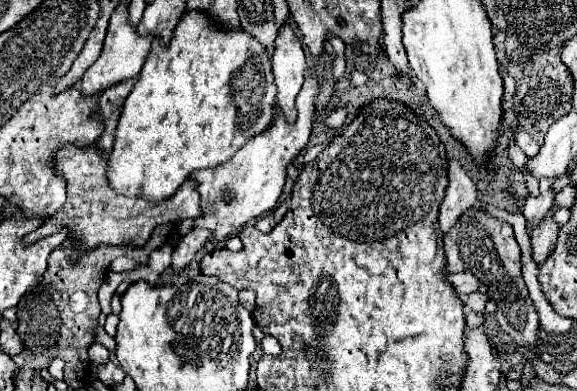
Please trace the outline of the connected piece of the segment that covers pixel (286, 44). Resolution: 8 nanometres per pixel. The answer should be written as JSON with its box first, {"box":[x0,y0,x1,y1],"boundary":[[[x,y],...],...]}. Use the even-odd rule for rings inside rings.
{"box":[271,24,305,122],"boundary":[[[289,24],[281,28],[275,40],[271,64],[277,84],[277,106],[281,108],[285,120],[293,122],[297,118],[295,98],[305,78],[305,54],[299,36]]]}

